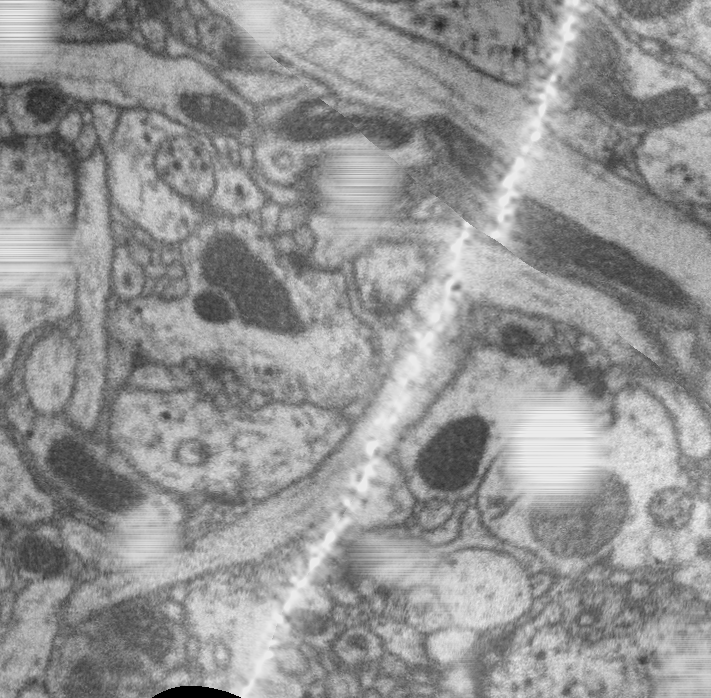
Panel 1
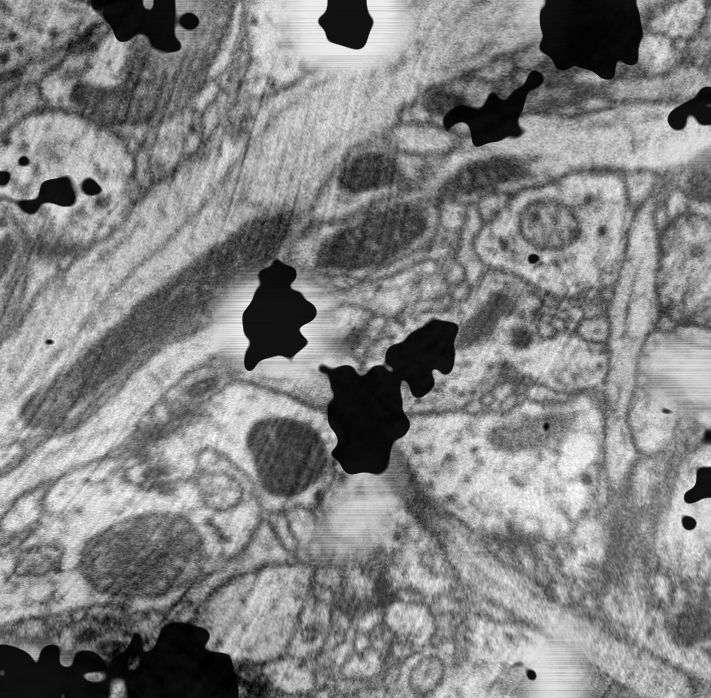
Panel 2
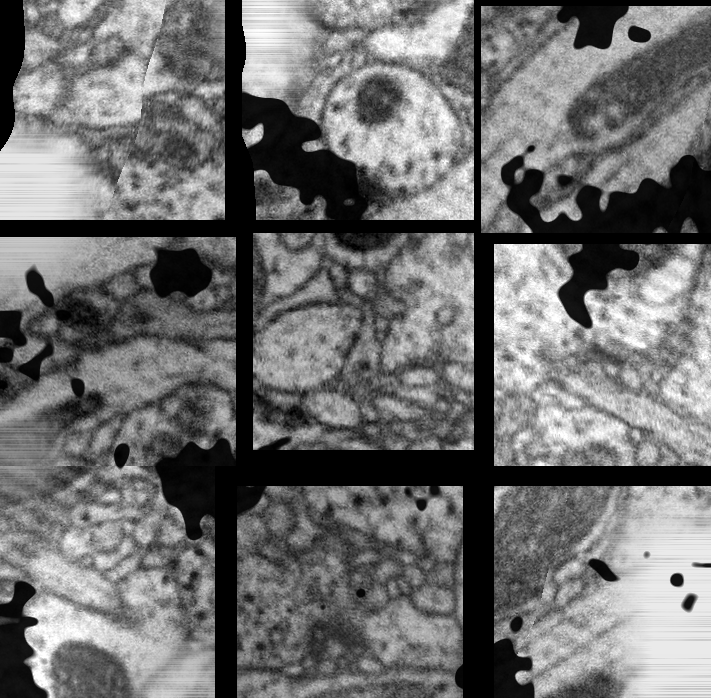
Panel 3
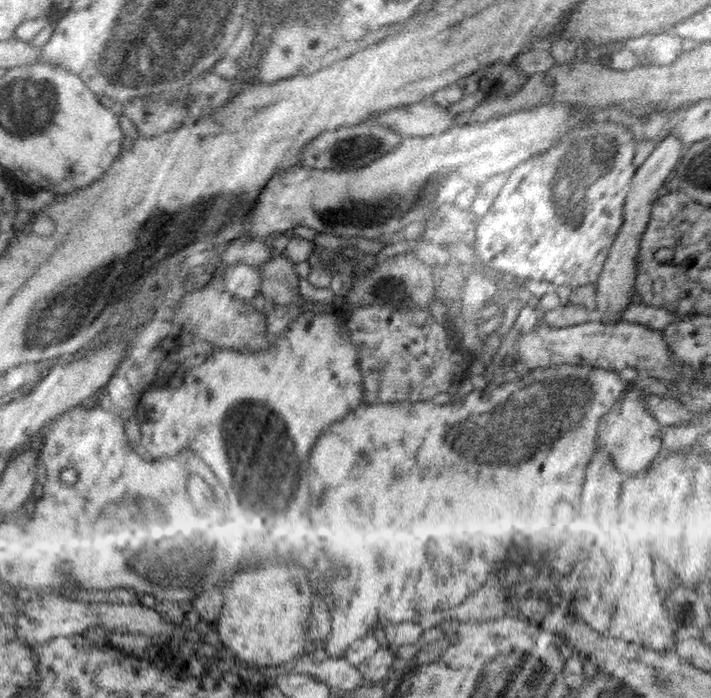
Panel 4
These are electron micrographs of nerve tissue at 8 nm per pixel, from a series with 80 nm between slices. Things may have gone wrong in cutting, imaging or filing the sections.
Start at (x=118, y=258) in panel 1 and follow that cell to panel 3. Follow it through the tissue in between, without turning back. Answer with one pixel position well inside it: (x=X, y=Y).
(x=431, y=599)

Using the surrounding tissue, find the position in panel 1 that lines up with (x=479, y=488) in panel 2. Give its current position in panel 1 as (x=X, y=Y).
(x=257, y=470)

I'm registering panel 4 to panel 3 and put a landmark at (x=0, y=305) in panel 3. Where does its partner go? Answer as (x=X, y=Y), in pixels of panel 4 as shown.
(x=410, y=78)

